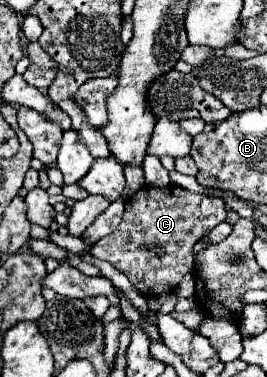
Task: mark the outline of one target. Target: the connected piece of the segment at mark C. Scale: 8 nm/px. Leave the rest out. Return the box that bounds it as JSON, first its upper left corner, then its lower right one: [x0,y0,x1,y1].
[91,185,227,297]

